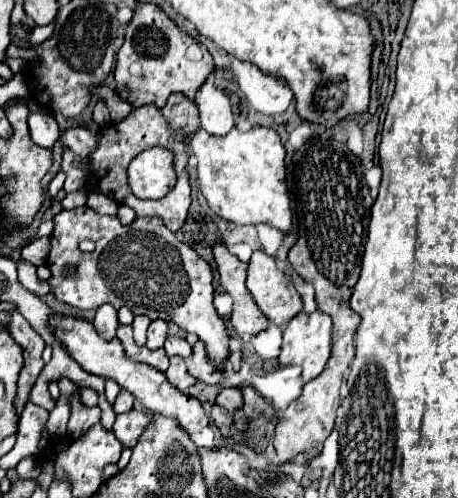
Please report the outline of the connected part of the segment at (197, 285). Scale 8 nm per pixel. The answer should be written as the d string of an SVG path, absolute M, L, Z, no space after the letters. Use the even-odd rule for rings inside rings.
M85 205L61 211L53 221L55 229L47 267L51 269L51 295L57 301L79 309L97 309L103 303L109 303L115 309L127 305L135 315L173 321L181 329L195 333L205 341L209 359L219 367L225 367L225 359L229 355L229 333L225 321L213 307L211 265L201 259L193 247L179 241L165 227L161 217L137 217L131 225L123 225L117 215L99 215ZM83 239L95 241L97 247L93 253L83 253L79 249L79 241ZM69 263L77 265L77 273L67 281L61 271Z

